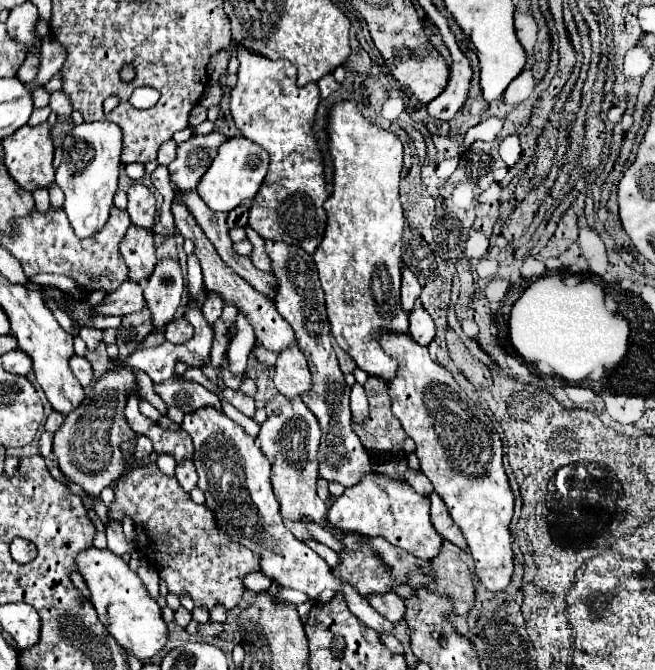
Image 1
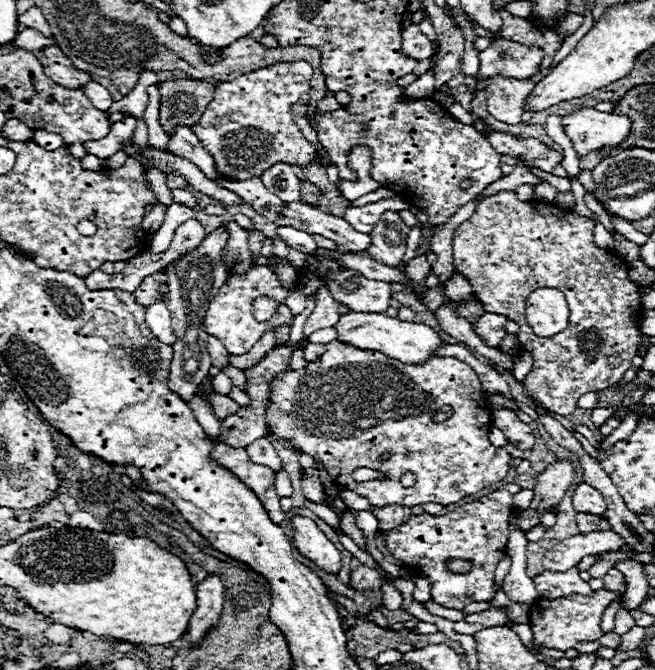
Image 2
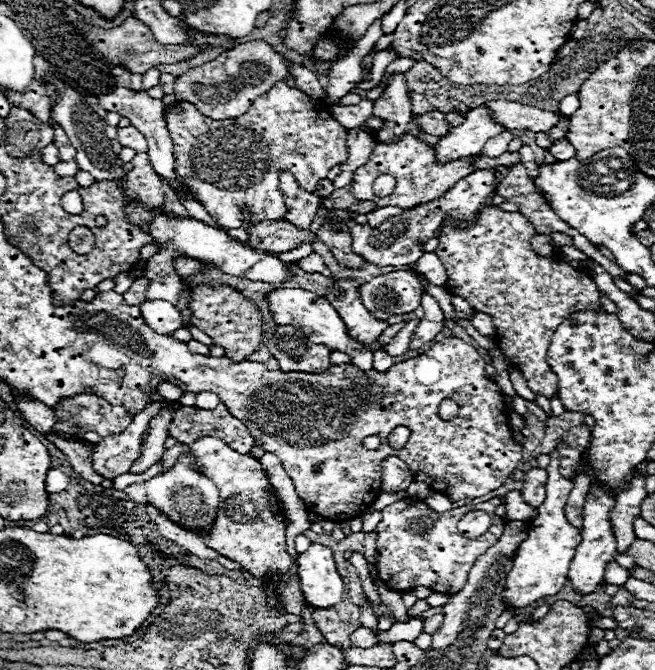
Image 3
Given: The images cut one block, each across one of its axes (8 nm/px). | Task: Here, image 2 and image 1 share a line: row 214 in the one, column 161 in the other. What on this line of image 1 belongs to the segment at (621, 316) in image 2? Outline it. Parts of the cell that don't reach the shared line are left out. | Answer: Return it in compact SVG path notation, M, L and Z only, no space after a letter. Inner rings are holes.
M132 462L132 464L126 468L124 476L120 476L120 480L118 480L116 486L114 486L114 502L112 502L110 508L108 508L108 518L110 518L110 520L118 520L118 522L122 522L124 518L130 518L130 520L134 522L134 528L136 528L136 548L138 548L138 552L144 554L144 558L146 558L150 564L154 564L154 568L158 570L160 578L166 582L168 592L178 594L178 596L188 594L188 596L194 600L196 606L202 606L202 608L206 608L208 612L210 612L216 604L222 604L226 610L236 608L236 606L244 600L244 592L246 592L246 586L244 586L244 582L242 582L244 576L250 574L250 572L260 572L260 568L258 568L258 554L256 554L256 552L250 552L248 548L242 548L242 544L234 544L234 540L230 540L230 536L226 536L226 532L218 532L218 522L214 520L214 510L212 510L212 508L206 508L206 504L196 504L196 502L190 498L188 492L182 492L176 476L166 476L166 474L162 474L162 472L158 470L156 462Z

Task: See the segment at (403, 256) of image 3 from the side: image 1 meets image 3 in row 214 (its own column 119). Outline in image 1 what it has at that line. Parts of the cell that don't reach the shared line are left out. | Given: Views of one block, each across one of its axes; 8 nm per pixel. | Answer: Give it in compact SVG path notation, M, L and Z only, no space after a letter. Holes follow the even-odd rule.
M110 368L102 378L86 392L82 404L66 416L62 428L54 434L54 448L52 452L58 458L60 470L76 484L84 488L86 494L98 496L106 486L116 482L130 458L142 460L150 456L152 444L146 436L138 436L126 424L124 408L126 396L130 396L130 388L140 392L136 382L136 374L132 368Z

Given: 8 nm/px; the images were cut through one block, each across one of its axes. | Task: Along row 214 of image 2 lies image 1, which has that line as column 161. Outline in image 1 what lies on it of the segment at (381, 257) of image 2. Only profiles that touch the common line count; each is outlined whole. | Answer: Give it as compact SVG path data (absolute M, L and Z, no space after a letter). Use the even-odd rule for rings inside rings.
M172 376L162 384L154 384L154 392L160 394L160 398L168 402L168 406L182 408L184 414L190 414L204 406L216 406L220 410L220 400L216 394L212 394L198 382L186 380L182 376Z

